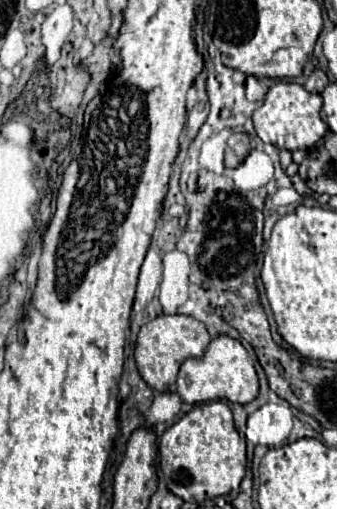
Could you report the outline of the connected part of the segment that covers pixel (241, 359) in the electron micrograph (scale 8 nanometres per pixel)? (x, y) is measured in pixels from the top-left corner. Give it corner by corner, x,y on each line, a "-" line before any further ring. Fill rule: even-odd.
219,335
209,343
201,359
193,357
181,365
179,377
177,377
177,393
185,403
191,403
191,405
217,401
217,399
227,399
233,403
249,403
259,393
259,381
257,381
253,359
237,339

